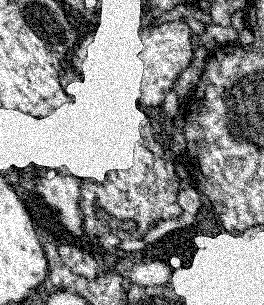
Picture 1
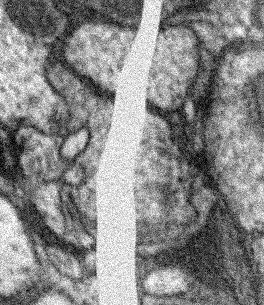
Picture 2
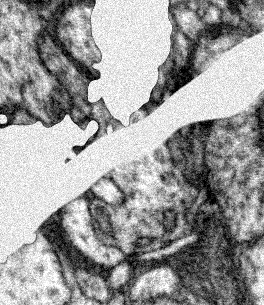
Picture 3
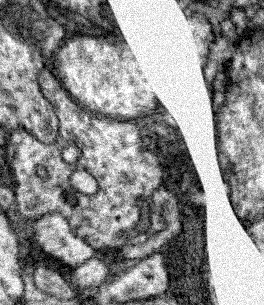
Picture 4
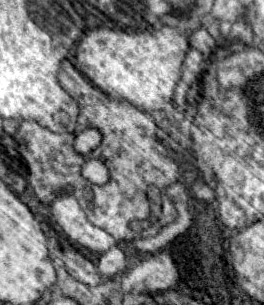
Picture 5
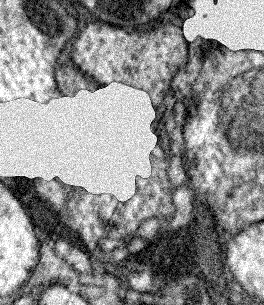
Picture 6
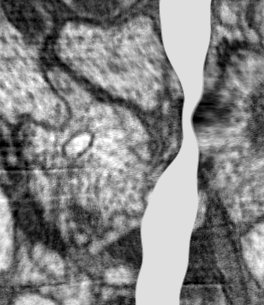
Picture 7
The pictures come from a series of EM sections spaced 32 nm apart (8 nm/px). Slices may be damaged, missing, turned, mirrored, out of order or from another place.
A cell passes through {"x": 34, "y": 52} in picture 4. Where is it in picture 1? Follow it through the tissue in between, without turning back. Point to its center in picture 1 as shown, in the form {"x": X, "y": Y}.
{"x": 13, "y": 42}

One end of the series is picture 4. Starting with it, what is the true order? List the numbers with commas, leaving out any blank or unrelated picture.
4, 5, 3, 2, 1, 7, 6

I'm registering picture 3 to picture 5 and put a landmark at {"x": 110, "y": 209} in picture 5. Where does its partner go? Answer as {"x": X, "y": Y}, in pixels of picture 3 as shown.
{"x": 124, "y": 228}

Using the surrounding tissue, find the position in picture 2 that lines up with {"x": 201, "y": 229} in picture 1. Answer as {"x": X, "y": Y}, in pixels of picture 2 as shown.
{"x": 218, "y": 232}

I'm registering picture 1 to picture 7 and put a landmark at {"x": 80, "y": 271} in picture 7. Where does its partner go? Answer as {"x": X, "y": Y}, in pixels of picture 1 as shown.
{"x": 109, "y": 269}

